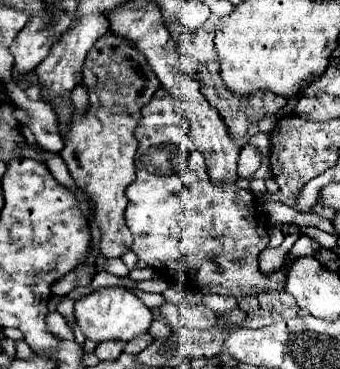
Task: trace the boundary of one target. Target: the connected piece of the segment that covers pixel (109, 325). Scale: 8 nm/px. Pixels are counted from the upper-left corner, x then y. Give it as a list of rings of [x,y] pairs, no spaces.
[[[107,286],[101,288],[85,298],[79,298],[75,302],[75,318],[85,334],[85,338],[91,338],[93,342],[101,340],[131,340],[131,336],[137,336],[139,332],[147,332],[149,324],[153,320],[151,310],[127,288],[123,286]]]

